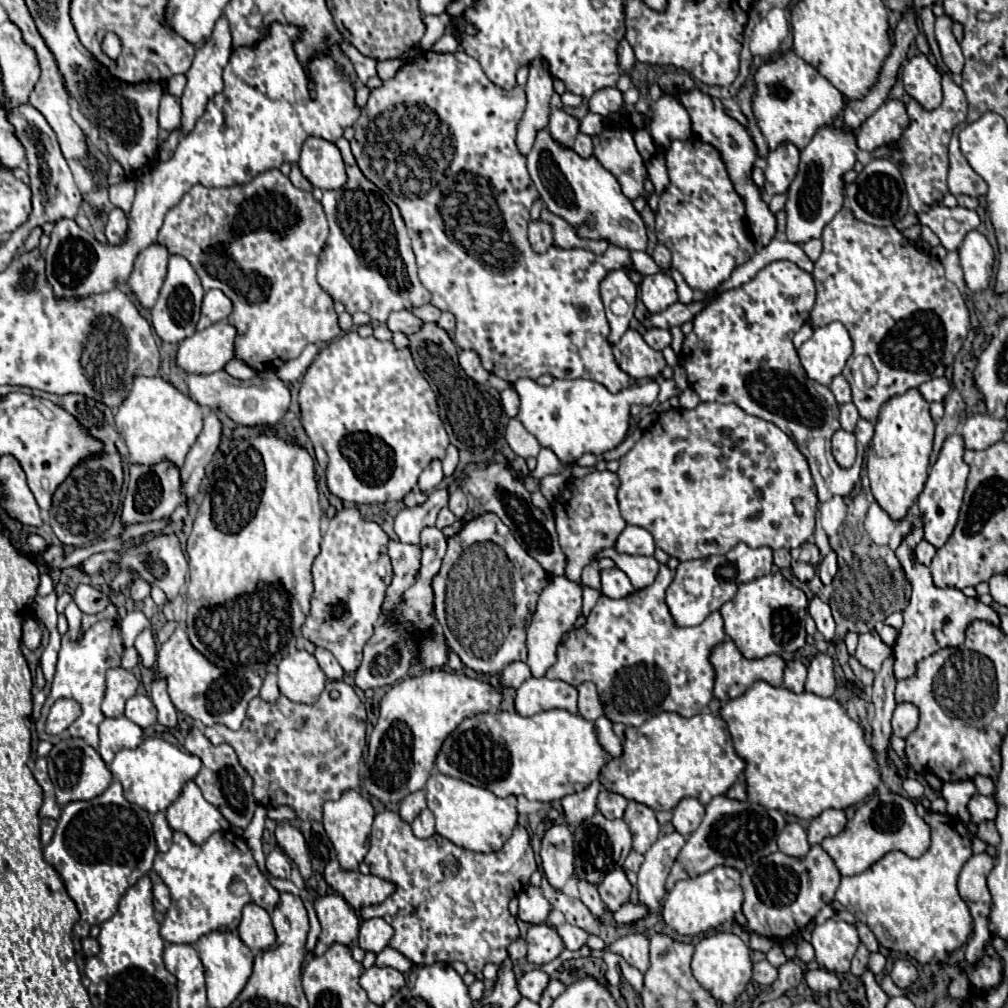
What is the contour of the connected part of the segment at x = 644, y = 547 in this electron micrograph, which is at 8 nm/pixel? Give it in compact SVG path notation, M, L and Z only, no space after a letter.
M626 526L622 534L618 536L614 544L616 552L620 554L642 554L642 556L652 556L654 554L654 540L652 536L640 528L640 526Z

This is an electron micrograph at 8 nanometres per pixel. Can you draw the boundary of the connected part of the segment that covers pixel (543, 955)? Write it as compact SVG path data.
M548 924L530 926L526 934L526 946L528 946L526 958L536 966L552 962L564 948L560 936Z

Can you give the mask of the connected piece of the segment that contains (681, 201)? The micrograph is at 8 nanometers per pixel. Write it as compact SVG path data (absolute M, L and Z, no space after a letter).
M692 136L684 142L672 140L664 152L664 160L670 176L670 186L660 196L658 214L656 214L656 238L660 244L664 244L670 250L672 266L684 276L686 284L692 290L706 294L710 290L716 290L724 280L728 280L732 270L748 262L756 252L748 232L748 224L744 220L744 202L736 194L718 150L702 142L698 136Z

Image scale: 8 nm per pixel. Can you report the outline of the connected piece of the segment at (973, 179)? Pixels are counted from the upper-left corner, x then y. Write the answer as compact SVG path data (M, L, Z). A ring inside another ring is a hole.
M960 124L954 128L952 140L950 140L950 174L948 174L948 188L954 196L968 194L968 196L984 196L986 194L986 182L972 172L972 166L968 166L968 160L960 154L958 144Z

